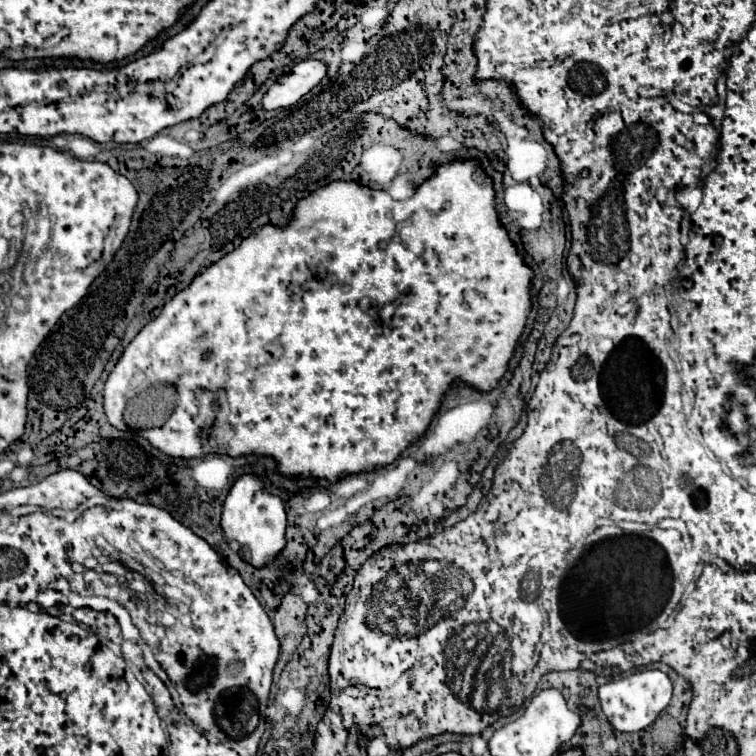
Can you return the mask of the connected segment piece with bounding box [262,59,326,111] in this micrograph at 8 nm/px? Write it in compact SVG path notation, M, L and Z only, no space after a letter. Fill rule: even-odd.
M306 59L292 67L290 73L280 75L268 93L262 97L262 109L284 109L296 105L312 87L326 77L326 65L322 61Z

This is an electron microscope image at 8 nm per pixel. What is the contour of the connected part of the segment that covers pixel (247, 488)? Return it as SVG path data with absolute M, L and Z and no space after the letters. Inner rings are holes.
M244 473L234 481L226 495L222 511L222 529L228 539L240 543L240 557L244 561L252 563L254 567L262 567L272 561L286 545L284 501L278 495L270 495L268 491L264 491L264 483L256 475Z

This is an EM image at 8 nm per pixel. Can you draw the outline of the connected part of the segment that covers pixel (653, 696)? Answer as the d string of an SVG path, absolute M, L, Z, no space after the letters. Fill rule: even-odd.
M642 669L600 685L598 697L600 697L602 711L606 719L612 723L612 727L616 731L634 733L652 725L654 719L666 709L672 697L672 683L668 675L662 673L660 669Z

